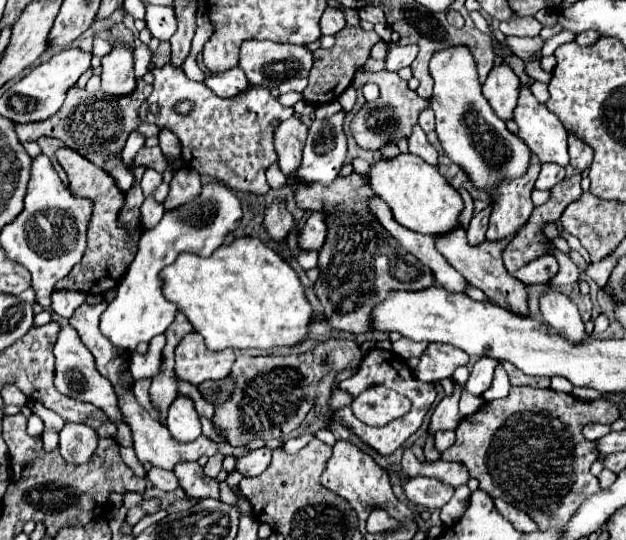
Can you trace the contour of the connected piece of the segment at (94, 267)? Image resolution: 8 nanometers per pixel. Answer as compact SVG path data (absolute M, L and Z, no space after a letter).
M60 147L56 151L56 157L68 175L70 191L78 197L88 197L94 203L94 207L92 207L92 219L88 225L86 255L82 257L82 263L78 263L78 267L74 267L74 271L70 271L70 275L66 279L56 283L54 289L56 291L62 291L62 289L82 291L82 293L92 293L92 295L106 293L106 291L118 287L118 283L122 281L128 265L132 263L132 259L136 255L138 235L142 235L144 229L140 227L140 229L128 231L118 221L120 209L124 205L124 193L118 189L114 179L104 169L96 167L94 163L90 163L88 159L84 159L82 155L78 155L76 151L72 151L68 147Z

